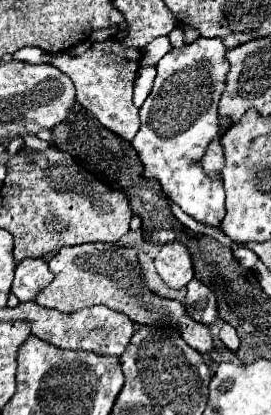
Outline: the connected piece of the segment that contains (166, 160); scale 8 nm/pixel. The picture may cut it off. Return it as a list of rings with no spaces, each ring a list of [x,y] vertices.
[[[199,37],[195,43],[171,49],[157,63],[157,77],[139,115],[141,129],[133,139],[133,149],[145,167],[145,177],[161,183],[163,193],[197,223],[221,229],[225,217],[223,181],[209,177],[199,161],[207,145],[219,135],[219,97],[225,89],[229,61],[219,39]]]

